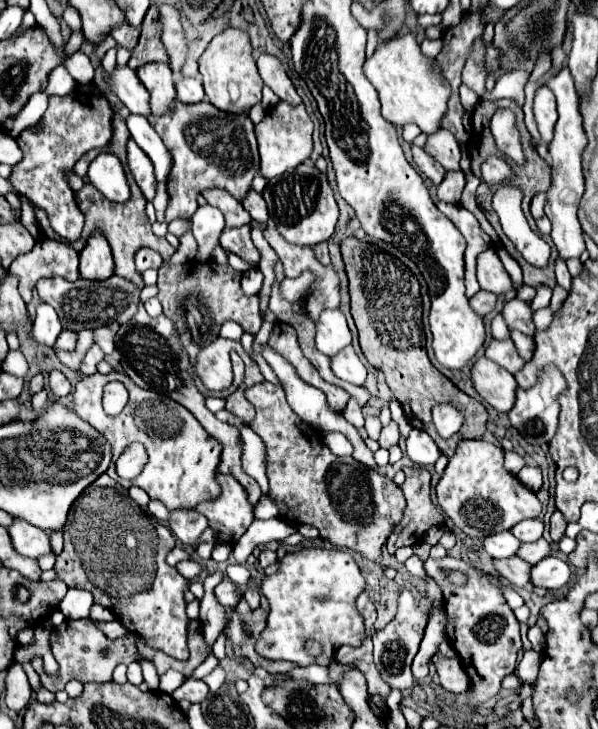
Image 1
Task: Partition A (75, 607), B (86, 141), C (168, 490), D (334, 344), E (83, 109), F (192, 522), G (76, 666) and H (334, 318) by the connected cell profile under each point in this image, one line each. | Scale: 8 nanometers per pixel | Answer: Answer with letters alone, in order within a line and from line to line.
A
B E
C
D H
F
G

